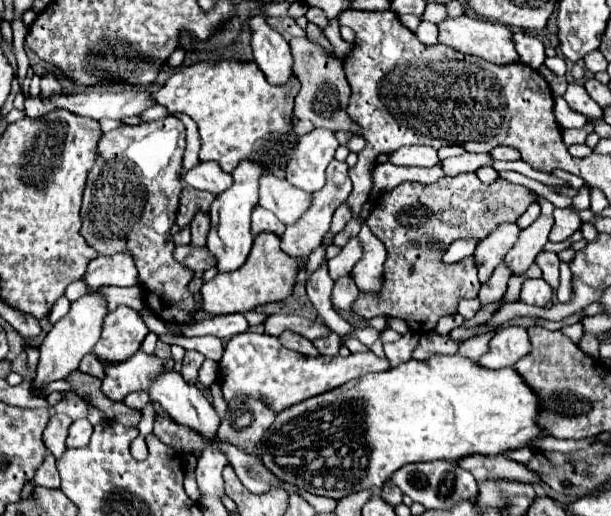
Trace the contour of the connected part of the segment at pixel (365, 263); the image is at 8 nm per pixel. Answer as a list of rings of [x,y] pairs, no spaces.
[[[360,220],[360,244],[362,244],[362,258],[350,272],[356,286],[364,294],[380,294],[382,278],[384,278],[384,260],[386,248],[384,244],[372,234],[366,220]]]

